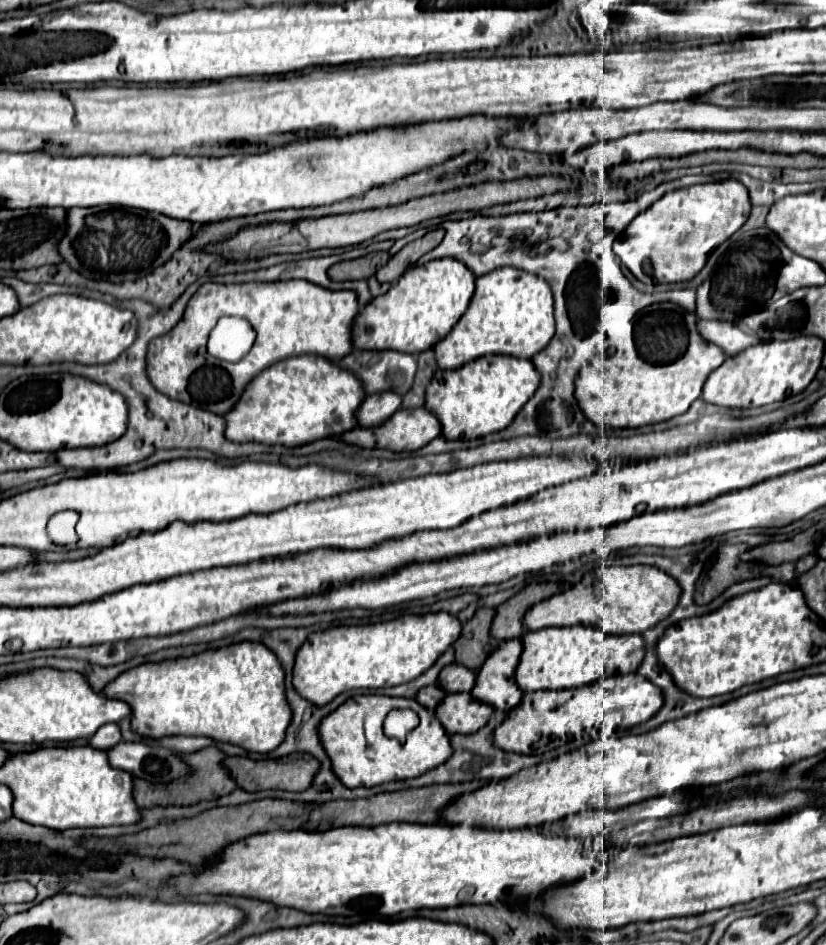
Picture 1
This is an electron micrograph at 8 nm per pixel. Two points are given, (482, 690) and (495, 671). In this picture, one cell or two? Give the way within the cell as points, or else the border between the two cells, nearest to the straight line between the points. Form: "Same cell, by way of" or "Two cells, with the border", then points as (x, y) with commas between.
Same cell, by way of (483, 685)

